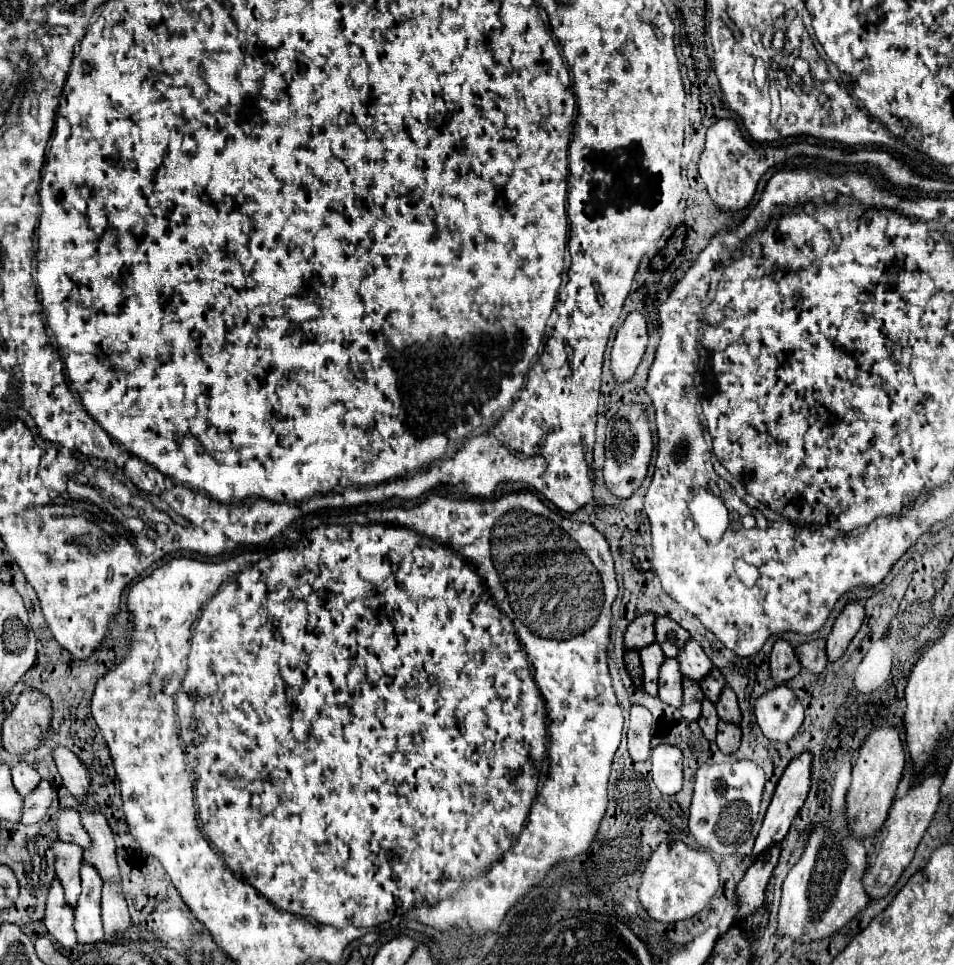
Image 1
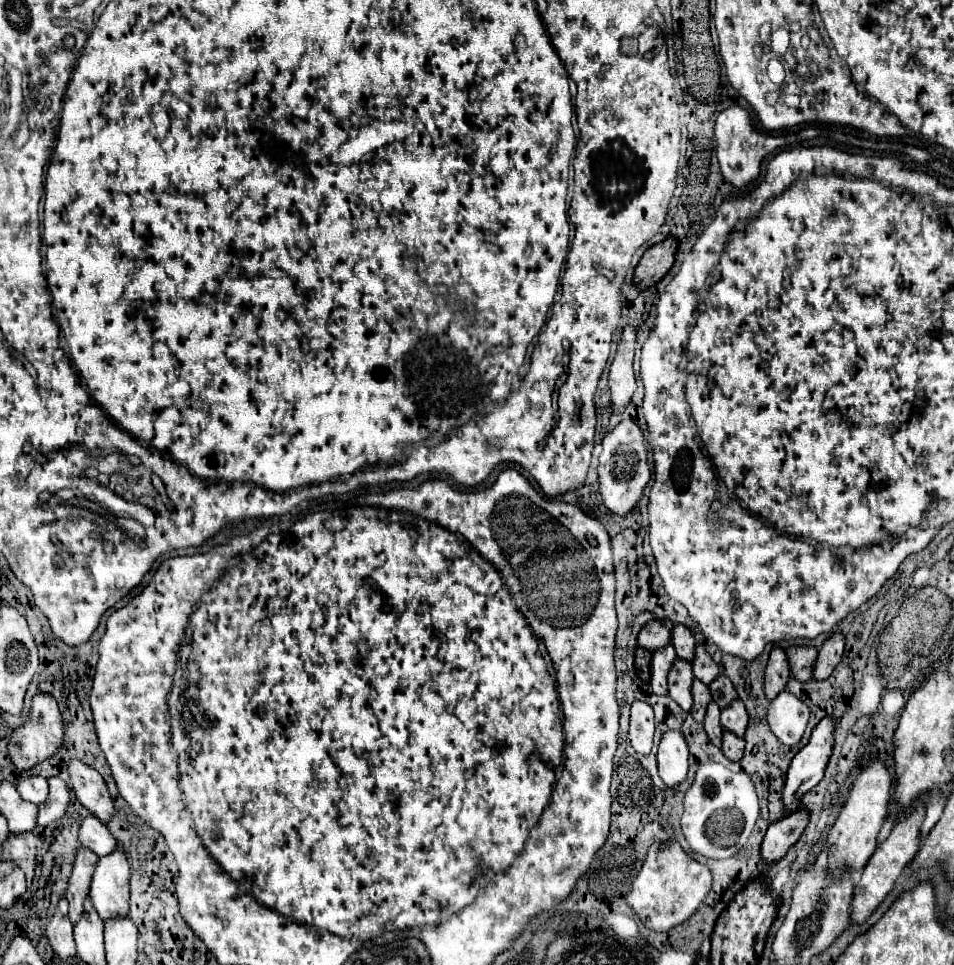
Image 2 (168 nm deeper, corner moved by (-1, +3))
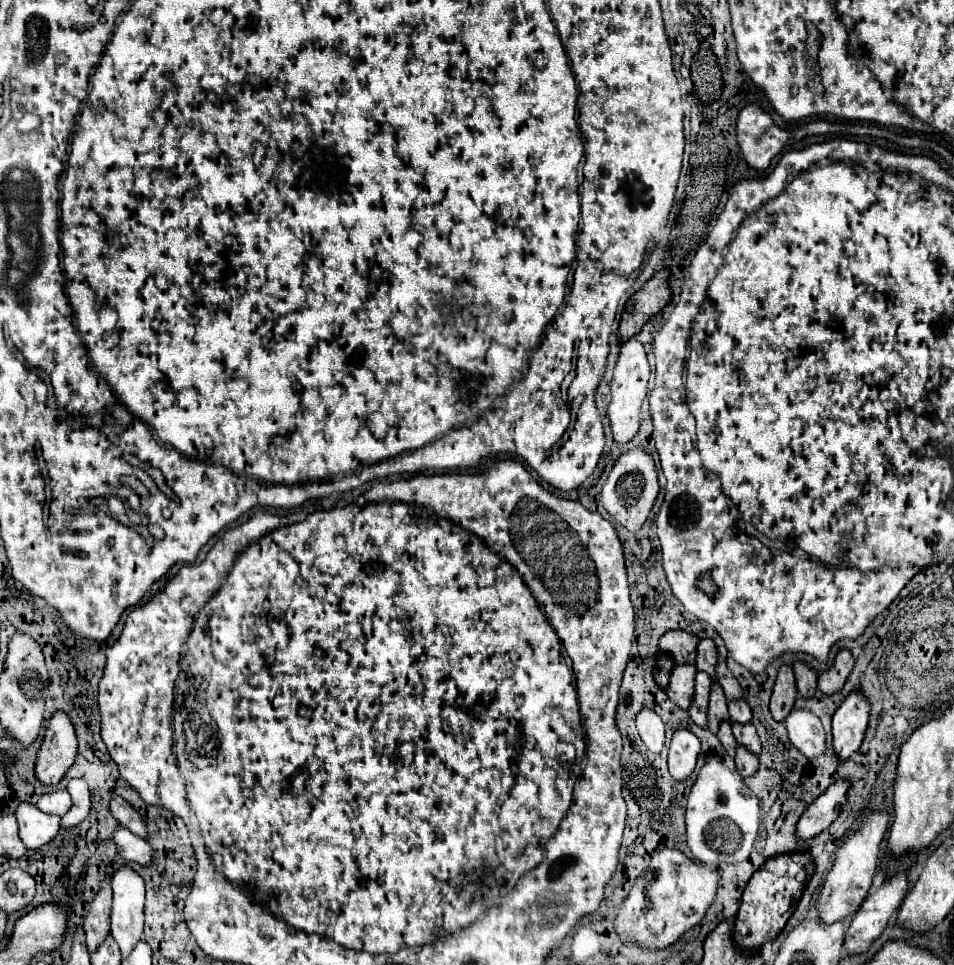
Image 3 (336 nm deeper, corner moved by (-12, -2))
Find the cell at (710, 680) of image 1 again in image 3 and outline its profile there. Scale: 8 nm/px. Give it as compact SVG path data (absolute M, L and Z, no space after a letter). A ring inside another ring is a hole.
M745 700L729 702L729 714L731 714L733 722L739 722L739 724L751 722L751 708L749 708L749 704Z

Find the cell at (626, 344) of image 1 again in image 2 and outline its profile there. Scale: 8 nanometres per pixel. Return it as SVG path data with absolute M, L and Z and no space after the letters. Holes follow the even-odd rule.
M626 325L622 331L622 339L618 343L616 357L610 365L610 375L608 375L612 407L616 411L624 409L630 403L630 397L636 389L636 379L634 379L634 369L632 369L634 347L636 347L636 327Z

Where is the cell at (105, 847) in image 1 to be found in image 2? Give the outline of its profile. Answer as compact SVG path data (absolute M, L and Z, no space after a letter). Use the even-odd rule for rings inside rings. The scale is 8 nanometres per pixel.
M116 847L110 855L98 859L90 897L102 919L128 913L128 879L130 865L122 847Z

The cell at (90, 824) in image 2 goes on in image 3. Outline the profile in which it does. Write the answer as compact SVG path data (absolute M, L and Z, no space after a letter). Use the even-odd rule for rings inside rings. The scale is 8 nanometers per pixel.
M119 826L115 832L115 844L119 854L127 860L127 862L137 862L141 866L149 866L153 860L153 850L149 848L149 844L135 836L133 832L129 832L125 826Z

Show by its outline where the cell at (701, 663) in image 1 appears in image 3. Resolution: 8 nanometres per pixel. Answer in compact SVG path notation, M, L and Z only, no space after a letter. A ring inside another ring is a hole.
M721 658L719 664L717 664L717 680L719 680L719 684L723 686L725 696L727 696L729 702L743 698L743 690L741 690L741 686L739 686L737 678L735 678L735 676L731 674L731 670L725 666L725 660L723 660L723 658Z

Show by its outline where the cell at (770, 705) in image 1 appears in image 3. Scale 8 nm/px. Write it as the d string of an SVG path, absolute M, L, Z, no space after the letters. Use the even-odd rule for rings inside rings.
M793 710L783 724L789 732L791 744L807 758L825 754L825 730L815 714L809 710Z

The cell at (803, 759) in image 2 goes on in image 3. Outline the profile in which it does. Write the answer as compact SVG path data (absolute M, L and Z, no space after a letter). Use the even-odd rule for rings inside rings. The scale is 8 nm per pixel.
M861 690L851 692L833 714L833 746L841 760L859 750L869 726L869 702Z

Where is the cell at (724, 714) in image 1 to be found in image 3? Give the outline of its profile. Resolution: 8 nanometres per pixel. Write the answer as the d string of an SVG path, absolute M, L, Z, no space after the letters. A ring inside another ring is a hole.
M733 722L733 736L749 752L753 752L753 754L761 752L761 742L759 742L759 736L757 736L757 730L755 730L753 724L737 724L737 722Z

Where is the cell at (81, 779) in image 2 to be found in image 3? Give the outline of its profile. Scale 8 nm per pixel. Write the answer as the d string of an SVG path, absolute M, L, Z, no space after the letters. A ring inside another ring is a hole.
M113 796L113 800L111 800L111 814L113 814L125 828L129 828L133 834L143 836L143 838L149 836L149 834L147 834L147 828L145 828L143 816L141 816L131 804L127 804L123 798Z

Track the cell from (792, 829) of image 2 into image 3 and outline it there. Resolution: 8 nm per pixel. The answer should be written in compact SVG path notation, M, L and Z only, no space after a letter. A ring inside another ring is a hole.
M837 780L835 784L831 784L801 816L797 824L797 836L801 840L807 840L823 832L827 826L831 826L833 820L837 820L841 806L847 802L847 792L849 792L847 780Z

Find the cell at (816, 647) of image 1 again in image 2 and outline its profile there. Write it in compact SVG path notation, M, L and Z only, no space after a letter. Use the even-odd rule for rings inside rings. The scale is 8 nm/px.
M802 645L802 647L788 647L786 655L788 655L788 661L790 661L790 671L792 671L794 679L810 681L818 649L816 647L806 647L806 645Z

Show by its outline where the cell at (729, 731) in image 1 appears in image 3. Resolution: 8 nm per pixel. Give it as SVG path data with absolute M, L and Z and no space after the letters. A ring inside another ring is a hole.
M739 746L737 748L737 754L735 754L735 766L737 766L737 772L747 778L747 776L753 776L759 768L759 758L755 754L751 754L747 748Z

